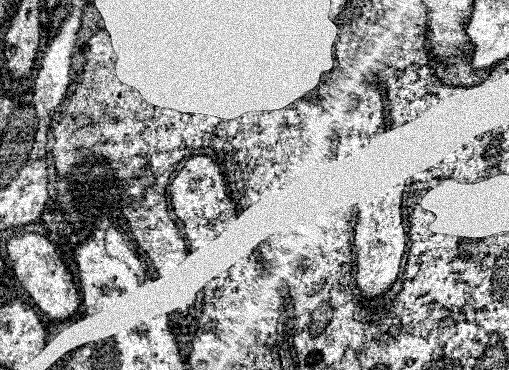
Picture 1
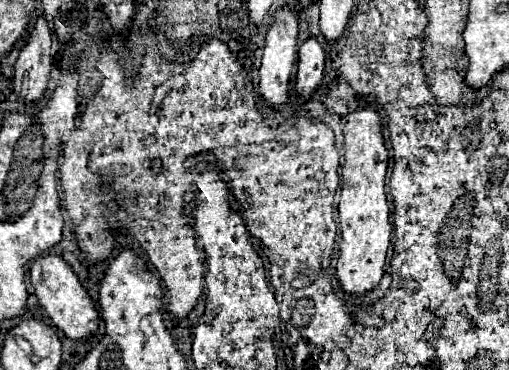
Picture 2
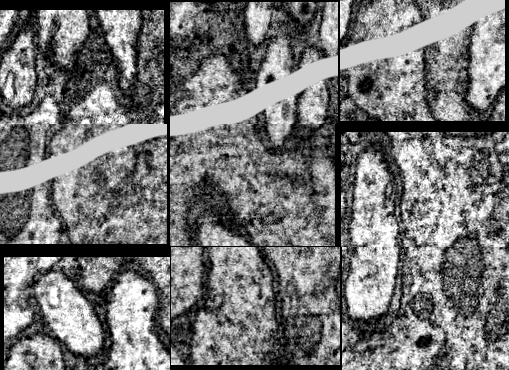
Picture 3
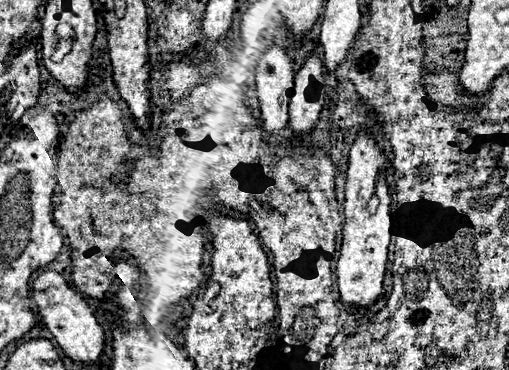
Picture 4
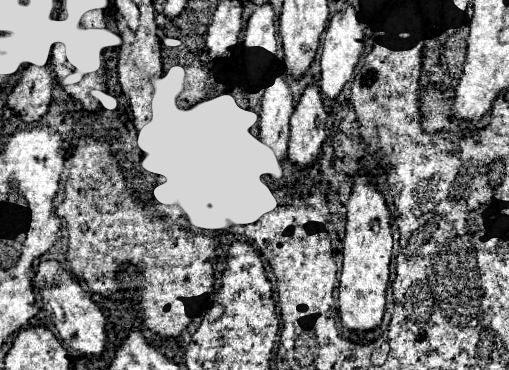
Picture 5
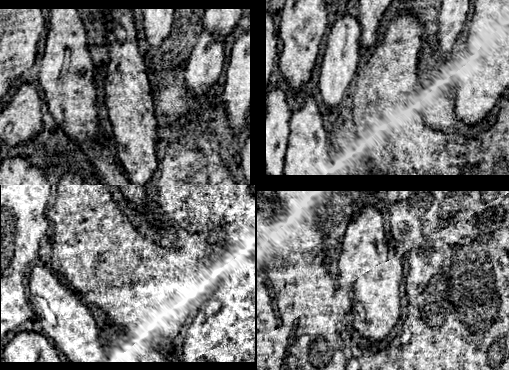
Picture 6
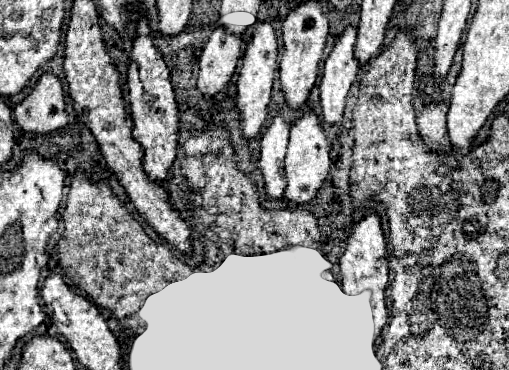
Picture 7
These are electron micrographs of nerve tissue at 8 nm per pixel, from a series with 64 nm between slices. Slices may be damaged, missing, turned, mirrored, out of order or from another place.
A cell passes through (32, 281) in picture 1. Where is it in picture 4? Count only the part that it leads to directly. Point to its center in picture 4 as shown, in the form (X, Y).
(71, 321)

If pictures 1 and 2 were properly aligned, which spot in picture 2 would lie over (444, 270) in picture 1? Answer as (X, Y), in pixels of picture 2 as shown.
(432, 260)

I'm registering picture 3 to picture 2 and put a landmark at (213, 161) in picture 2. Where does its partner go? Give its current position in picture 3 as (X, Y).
(218, 177)

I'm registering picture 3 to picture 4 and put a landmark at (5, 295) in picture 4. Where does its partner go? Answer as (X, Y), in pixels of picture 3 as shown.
(10, 298)

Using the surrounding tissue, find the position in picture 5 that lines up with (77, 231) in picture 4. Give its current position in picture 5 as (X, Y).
(75, 215)

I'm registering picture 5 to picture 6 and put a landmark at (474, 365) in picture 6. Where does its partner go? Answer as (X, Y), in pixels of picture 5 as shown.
(460, 368)

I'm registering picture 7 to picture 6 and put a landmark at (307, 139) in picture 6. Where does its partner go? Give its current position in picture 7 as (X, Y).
(307, 140)

